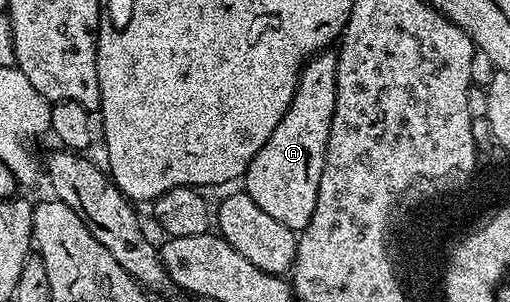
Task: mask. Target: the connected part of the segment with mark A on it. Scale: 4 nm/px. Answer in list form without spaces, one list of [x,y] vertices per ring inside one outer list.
[[[324,50],[311,57],[303,65],[303,71],[299,73],[299,85],[295,91],[293,102],[289,110],[285,110],[285,118],[277,122],[277,130],[269,134],[269,142],[257,150],[257,154],[247,163],[247,173],[241,177],[241,184],[276,222],[282,222],[289,226],[296,234],[303,231],[305,226],[309,226],[309,218],[313,218],[313,206],[317,206],[317,190],[321,182],[321,170],[325,162],[325,150],[329,142],[329,126],[333,122],[333,110],[337,102],[337,62],[336,53],[331,50]]]

